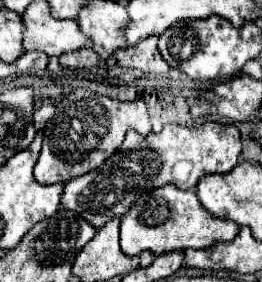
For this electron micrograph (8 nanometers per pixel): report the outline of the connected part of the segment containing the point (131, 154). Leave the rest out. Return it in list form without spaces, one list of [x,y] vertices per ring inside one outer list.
[[[205,121],[195,127],[165,125],[159,135],[127,131],[123,145],[99,169],[67,181],[61,205],[75,211],[95,227],[103,227],[111,217],[121,217],[137,193],[173,183],[179,189],[195,189],[197,181],[209,173],[227,173],[241,155],[241,133],[235,125]]]

